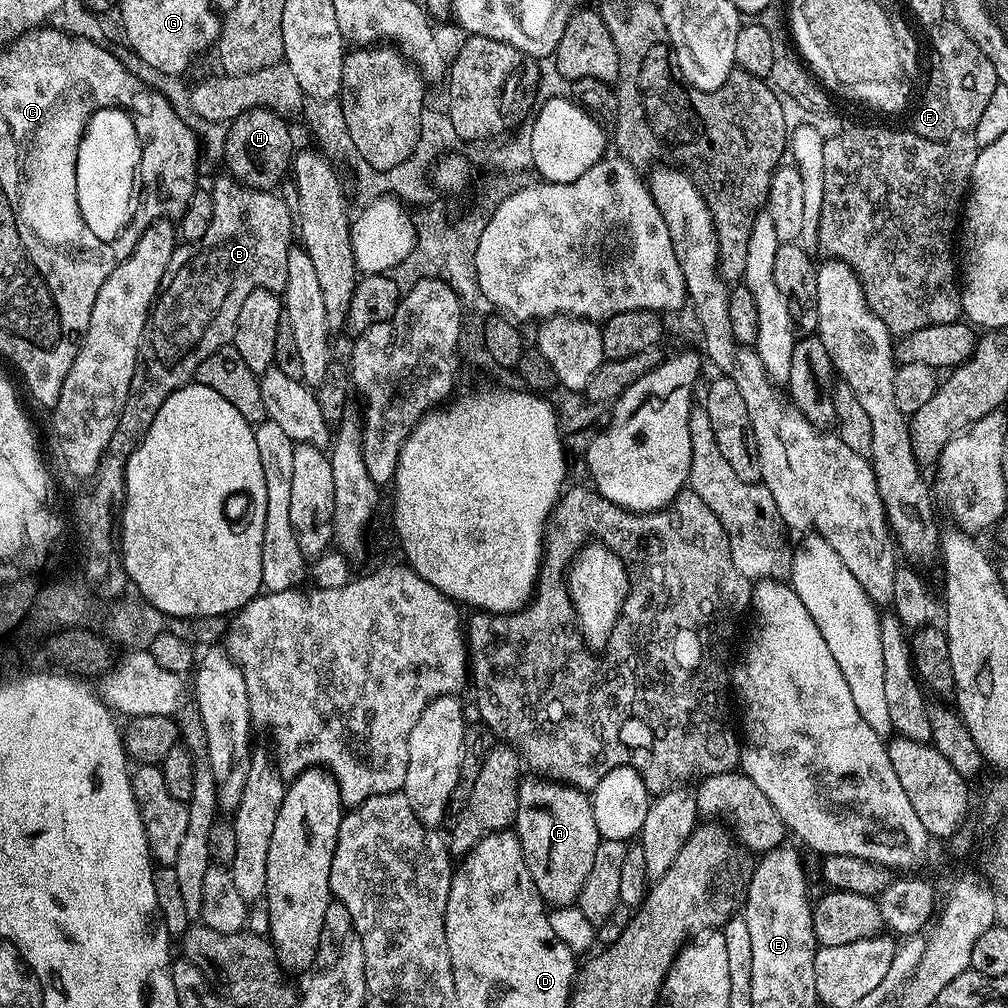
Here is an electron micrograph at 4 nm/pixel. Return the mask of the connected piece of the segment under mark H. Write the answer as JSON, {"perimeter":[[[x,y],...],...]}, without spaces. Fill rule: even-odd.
{"perimeter":[[[252,108],[231,121],[227,125],[228,133],[224,136],[224,164],[227,175],[239,180],[247,188],[275,189],[280,179],[287,177],[294,155],[294,147],[290,140],[289,121],[283,115],[272,112],[269,108]]]}

